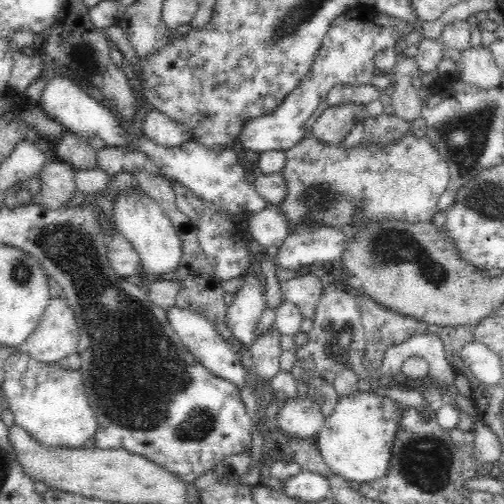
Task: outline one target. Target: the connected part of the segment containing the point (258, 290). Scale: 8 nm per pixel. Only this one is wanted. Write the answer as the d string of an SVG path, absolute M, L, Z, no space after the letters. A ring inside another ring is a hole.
M248 274L246 282L240 290L235 294L234 301L230 306L227 306L226 326L230 329L232 336L236 341L248 348L256 340L254 333L256 323L260 320L262 312L266 310L265 307L265 292L266 282L262 276L256 274Z

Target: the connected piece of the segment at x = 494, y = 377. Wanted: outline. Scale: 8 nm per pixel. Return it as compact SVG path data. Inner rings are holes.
M483 343L466 344L460 350L460 359L480 382L487 385L500 382L503 375L500 358Z

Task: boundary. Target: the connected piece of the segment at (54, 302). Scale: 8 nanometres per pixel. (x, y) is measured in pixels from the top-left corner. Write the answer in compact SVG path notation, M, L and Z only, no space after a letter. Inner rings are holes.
M51 297L40 324L21 347L21 352L44 364L57 363L77 353L80 329L74 311L64 298Z

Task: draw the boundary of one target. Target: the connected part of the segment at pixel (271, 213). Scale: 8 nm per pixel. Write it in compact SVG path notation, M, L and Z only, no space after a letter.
M269 204L259 212L246 216L248 237L262 247L280 247L288 234L291 224L279 205Z

